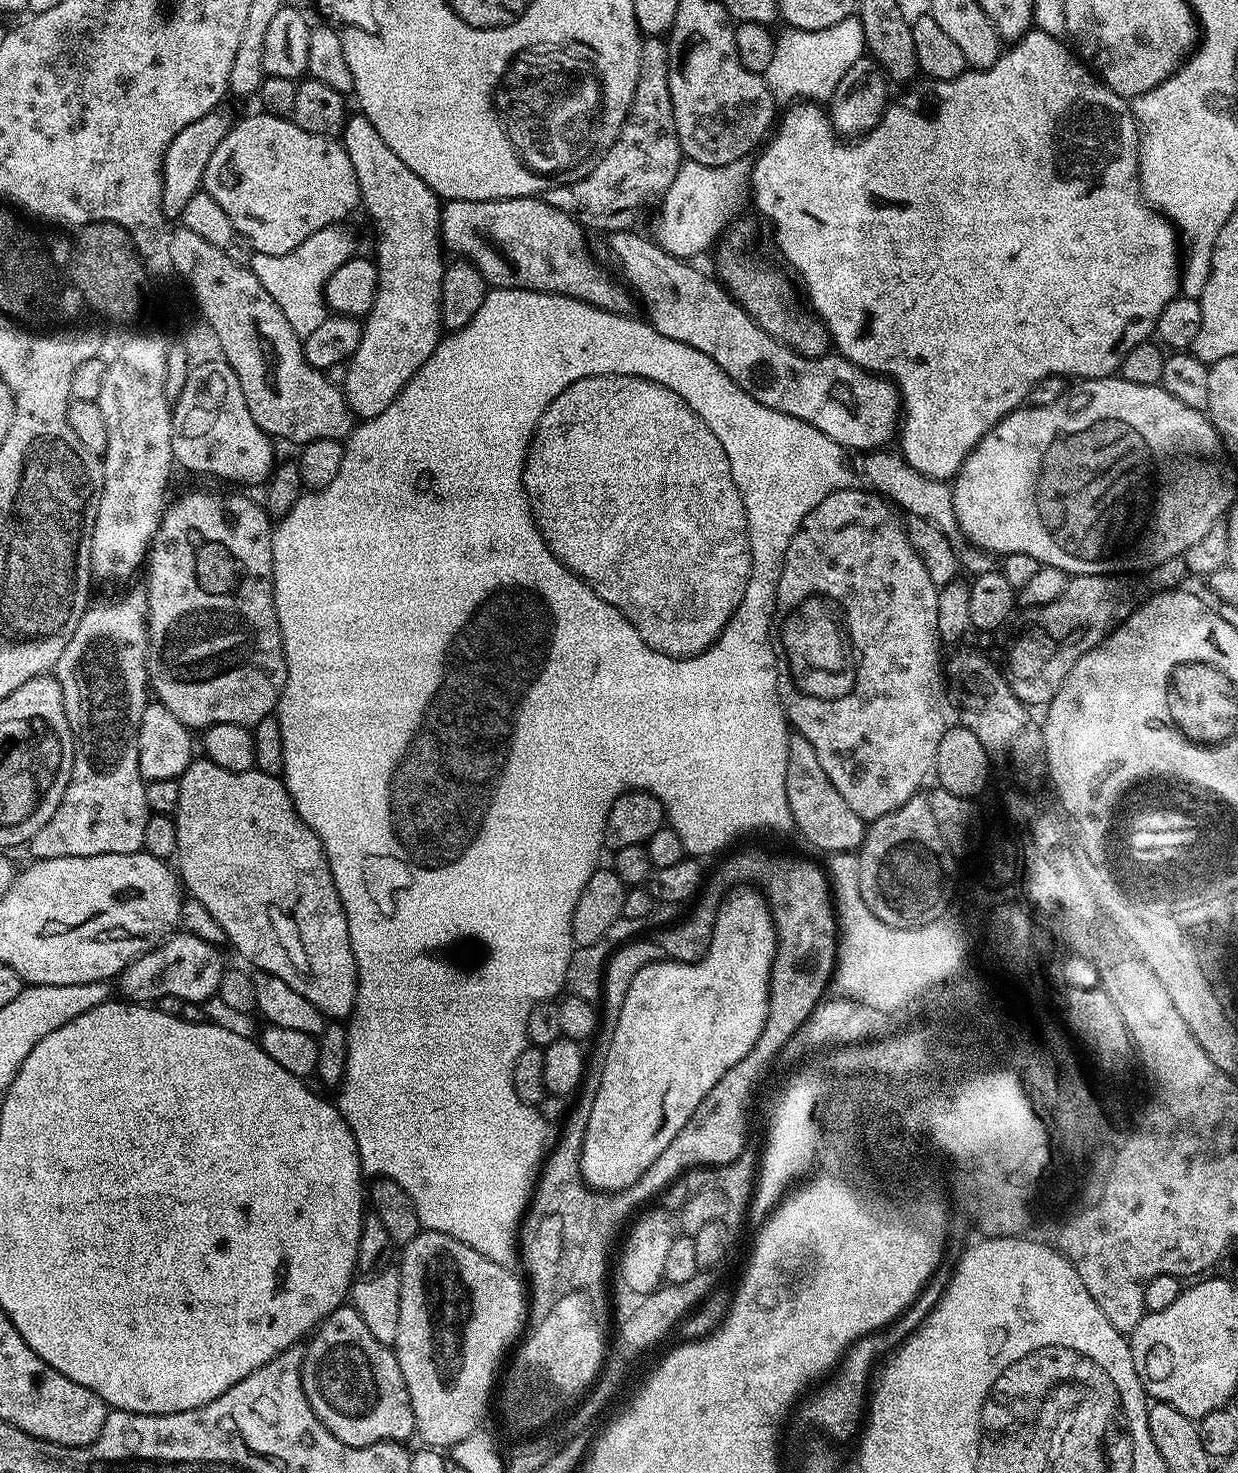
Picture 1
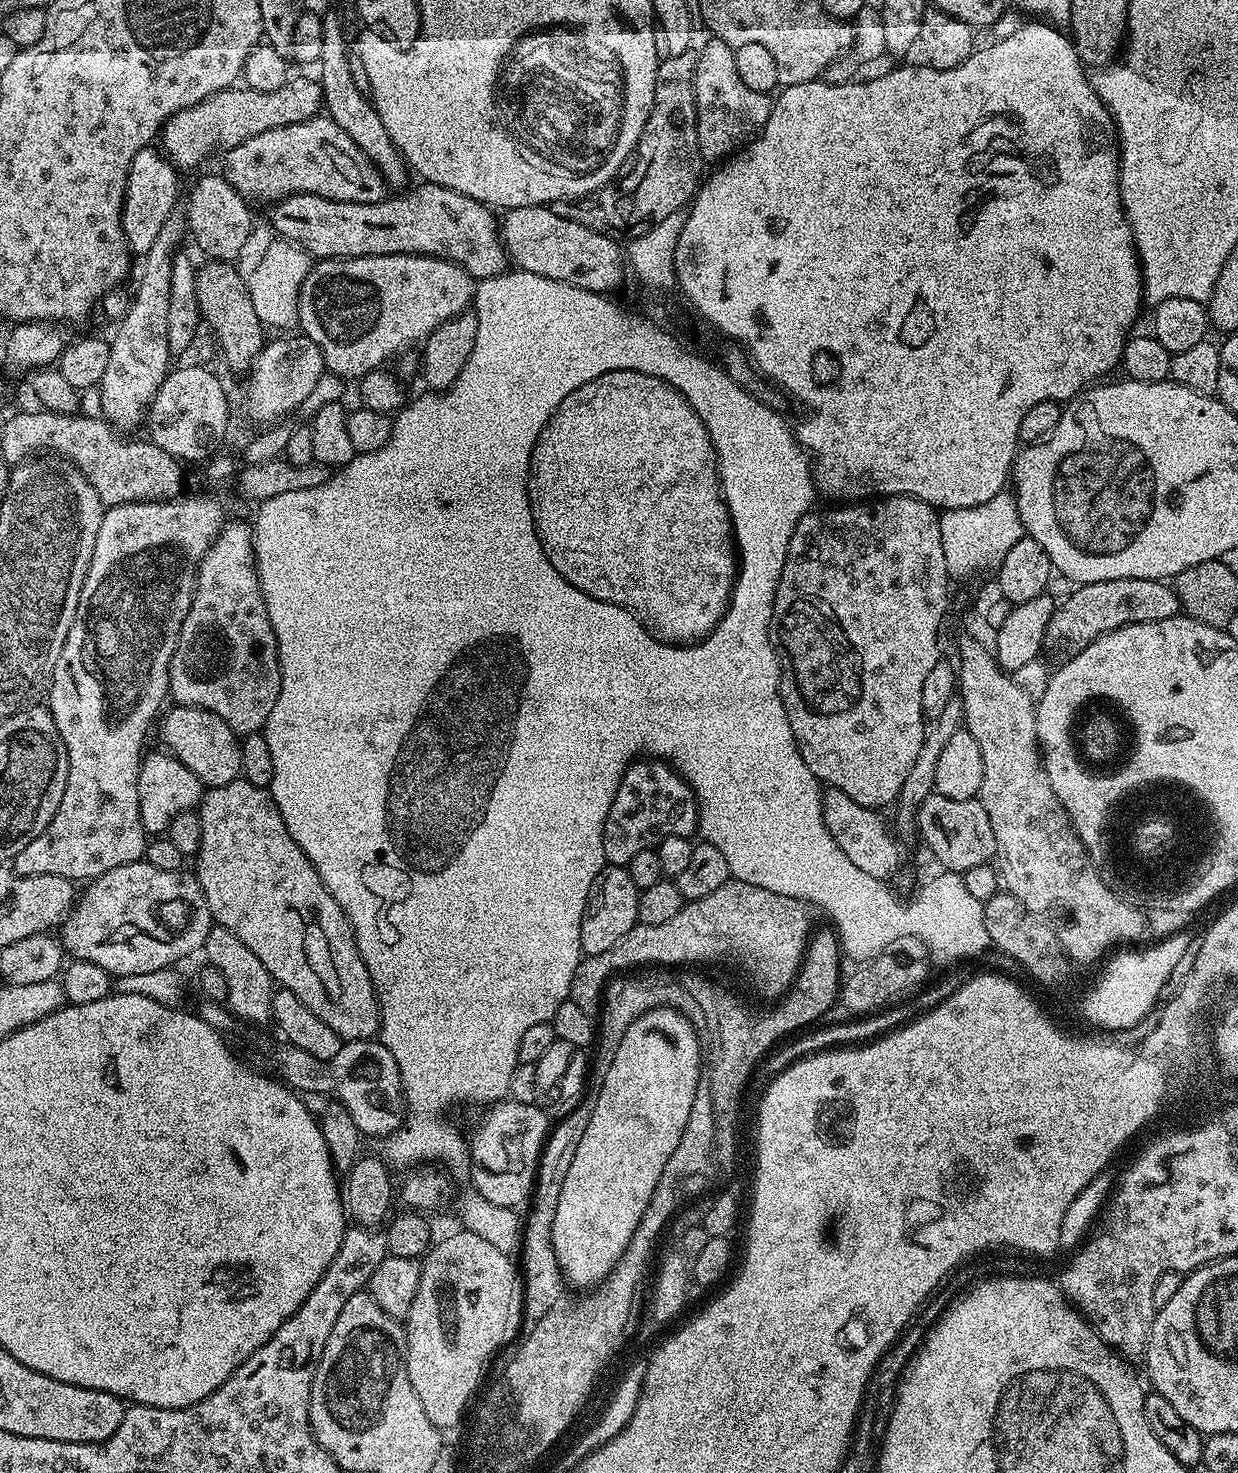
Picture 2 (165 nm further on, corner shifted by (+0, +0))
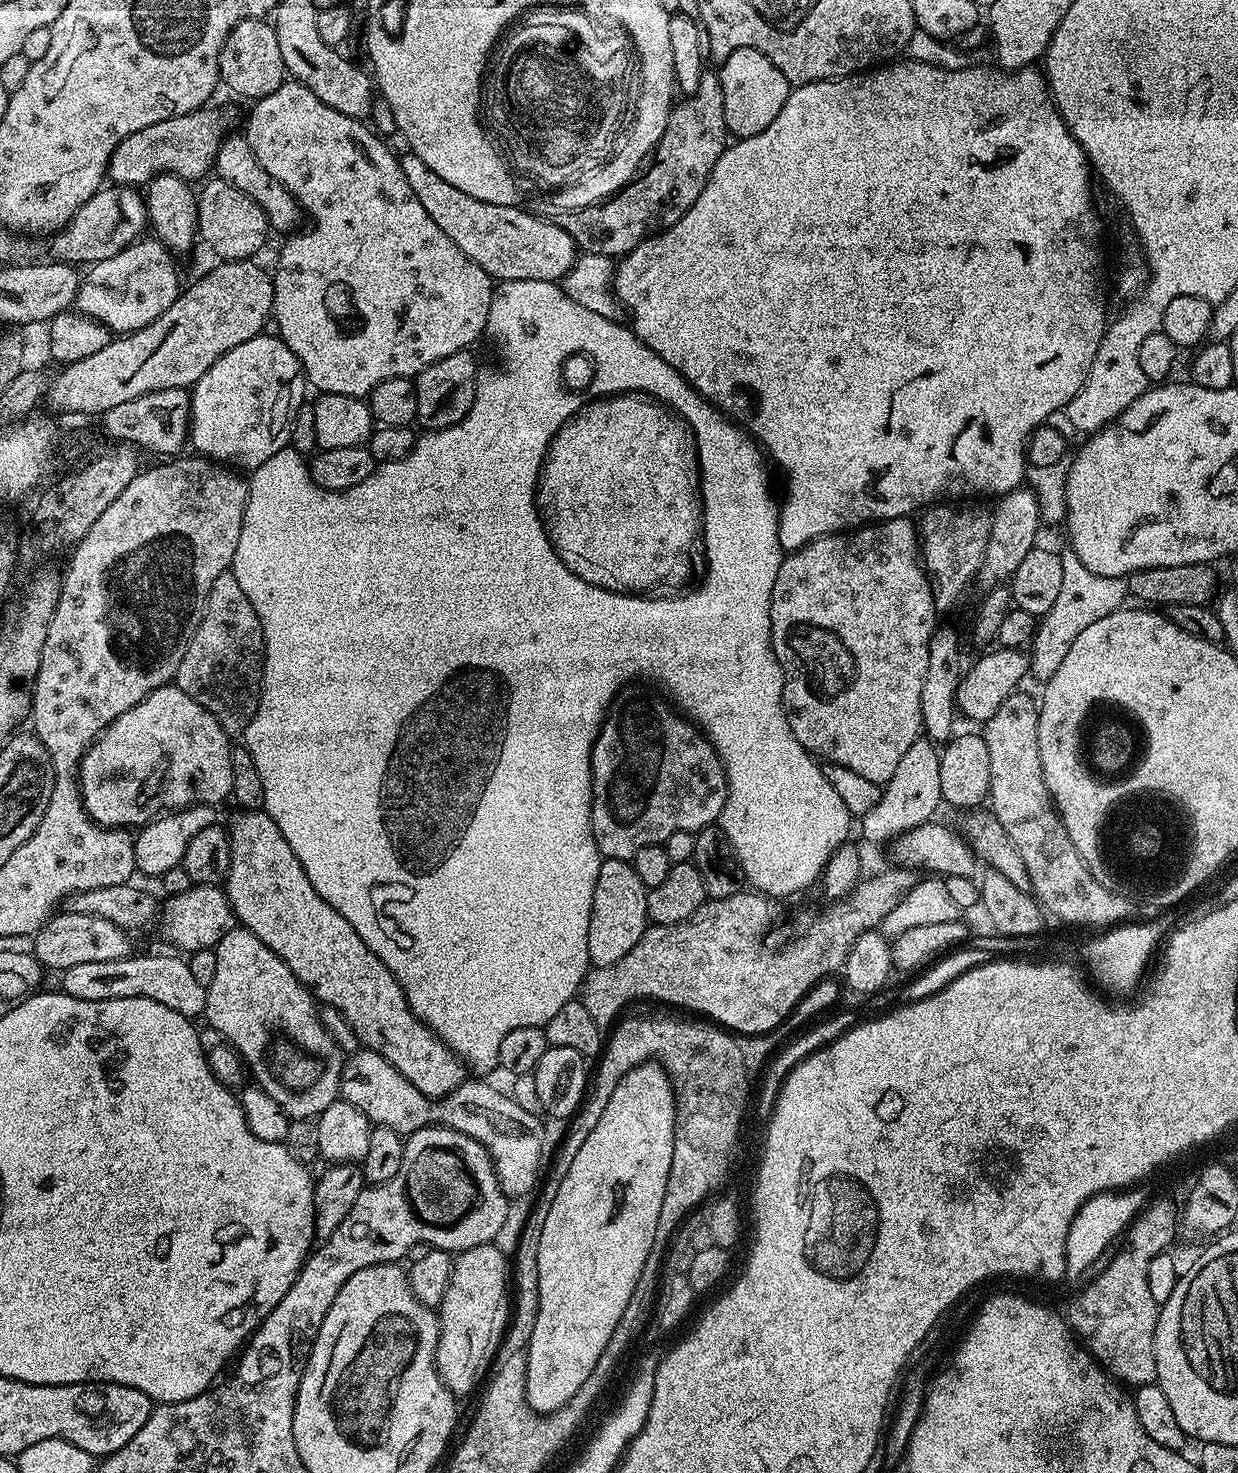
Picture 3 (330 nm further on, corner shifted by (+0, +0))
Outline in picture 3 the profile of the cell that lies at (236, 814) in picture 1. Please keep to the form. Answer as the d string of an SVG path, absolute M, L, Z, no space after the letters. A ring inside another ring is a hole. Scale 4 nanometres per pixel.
M240 810L228 828L230 838L230 870L222 887L228 896L232 912L243 927L249 928L259 940L266 942L286 966L302 982L321 1005L333 1008L350 1026L357 1041L367 1051L382 1054L398 1074L402 1074L418 1090L433 1098L452 1092L466 1079L466 1068L459 1056L454 1055L432 1030L410 1010L402 986L386 970L386 966L358 938L354 926L346 922L342 914L328 900L322 898L318 890L306 878L302 862L298 862L296 852L290 850L290 842L282 838L282 830L263 810Z

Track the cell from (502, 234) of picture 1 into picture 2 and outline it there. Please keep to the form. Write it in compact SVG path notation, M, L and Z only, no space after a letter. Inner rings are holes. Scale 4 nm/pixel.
M427 182L417 183L417 188L413 190L409 196L400 196L404 194L396 194L396 197L385 198L378 202L346 202L334 201L330 198L316 196L314 193L294 193L292 196L282 197L271 205L272 220L270 219L270 227L277 237L288 240L290 243L296 244L313 258L320 260L349 260L350 258L358 258L359 256L378 256L378 255L394 255L406 254L407 256L441 256L444 260L454 262L460 268L464 268L472 275L473 281L479 282L490 278L491 276L501 276L503 272L509 271L510 261L508 252L504 248L504 241L500 239L500 224L492 215L493 209L487 204L479 204L474 198L470 198L466 194L458 194L458 190L450 190L446 186L438 186L437 184L429 184Z

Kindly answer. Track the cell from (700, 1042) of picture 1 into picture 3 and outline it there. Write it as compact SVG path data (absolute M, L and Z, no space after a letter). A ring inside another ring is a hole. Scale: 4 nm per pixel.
M639 1064L634 1070L627 1072L614 1086L614 1094L610 1094L610 1102L606 1102L606 1110L602 1110L598 1126L594 1126L594 1130L590 1130L590 1138L586 1138L582 1146L578 1146L578 1154L574 1154L574 1162L570 1162L570 1170L566 1170L566 1178L562 1178L562 1186L558 1186L554 1202L550 1202L546 1223L542 1226L542 1238L538 1242L538 1316L526 1349L526 1398L533 1413L553 1414L579 1393L582 1382L590 1378L594 1366L604 1355L606 1346L613 1343L625 1319L623 1316L629 1315L633 1298L628 1292L632 1292L632 1284L636 1284L636 1272L640 1272L640 1264L644 1264L644 1256L648 1256L648 1244L652 1244L652 1228L656 1228L656 1216L661 1212L660 1196L664 1196L664 1176L668 1176L668 1156L672 1156L672 1116L675 1097L672 1080L663 1064Z

